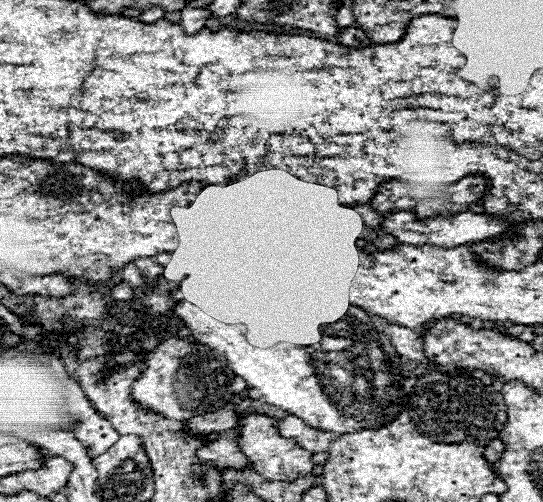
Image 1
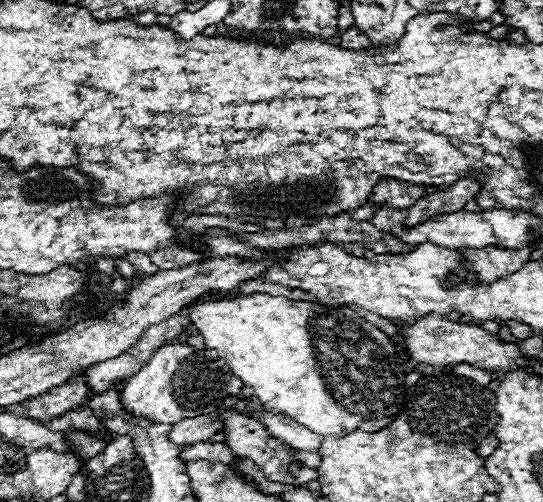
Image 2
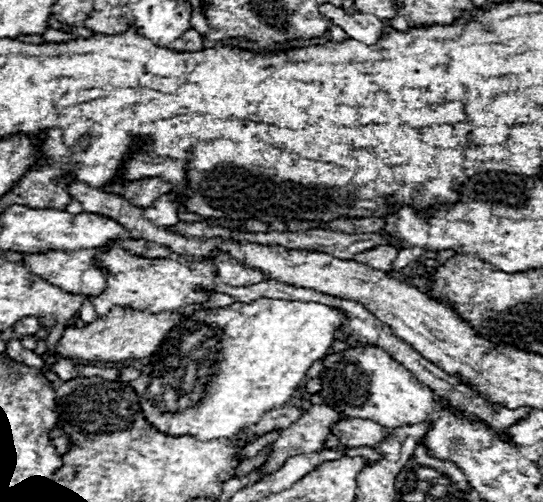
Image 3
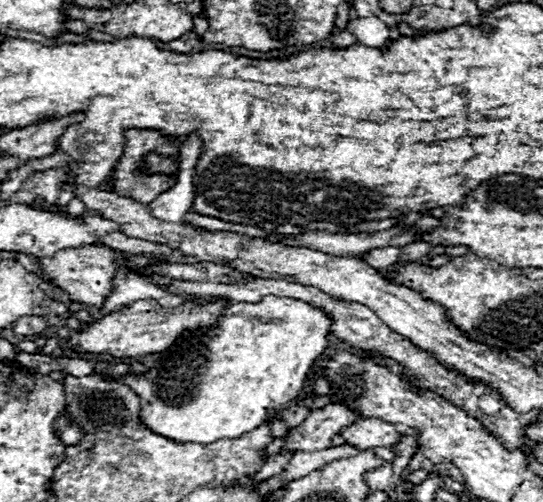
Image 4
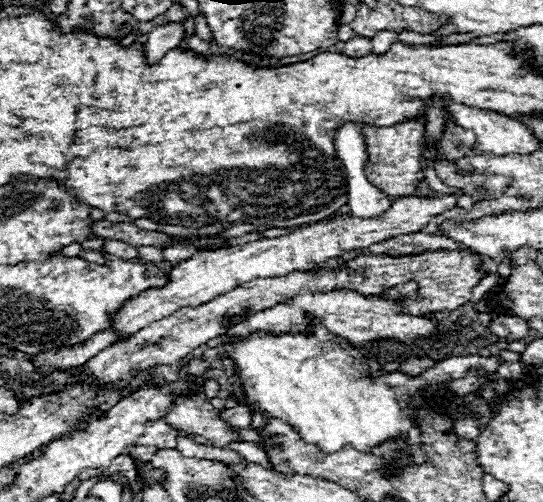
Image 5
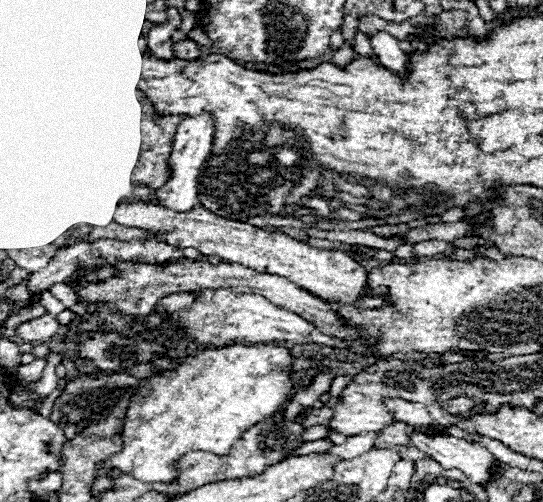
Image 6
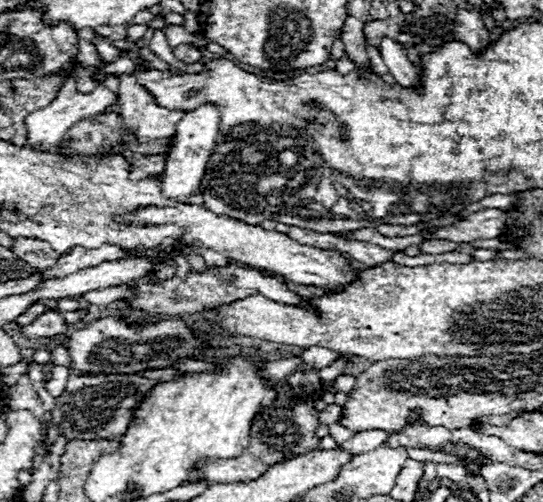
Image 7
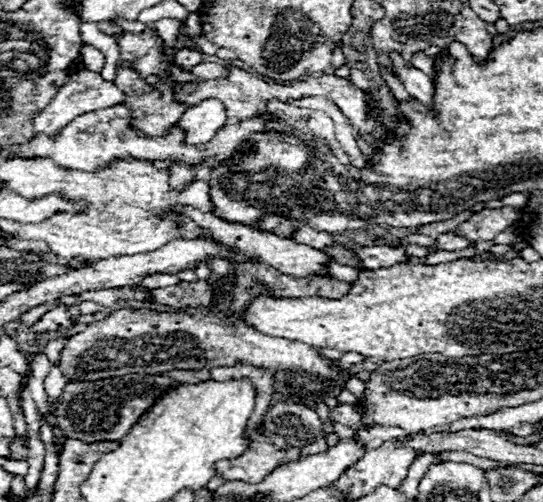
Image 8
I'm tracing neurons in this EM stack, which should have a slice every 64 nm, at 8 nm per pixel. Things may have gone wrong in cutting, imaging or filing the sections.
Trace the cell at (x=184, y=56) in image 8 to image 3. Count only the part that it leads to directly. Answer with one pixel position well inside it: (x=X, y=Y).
(x=191, y=41)

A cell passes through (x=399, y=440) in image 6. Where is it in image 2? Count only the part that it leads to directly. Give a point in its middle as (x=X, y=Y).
(x=189, y=432)

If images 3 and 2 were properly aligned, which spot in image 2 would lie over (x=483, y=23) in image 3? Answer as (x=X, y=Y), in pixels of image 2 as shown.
(x=59, y=23)

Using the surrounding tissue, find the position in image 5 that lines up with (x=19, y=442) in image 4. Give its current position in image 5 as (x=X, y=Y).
(x=523, y=442)

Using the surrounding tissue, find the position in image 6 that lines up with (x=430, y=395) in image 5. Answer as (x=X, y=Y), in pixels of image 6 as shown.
(x=112, y=395)

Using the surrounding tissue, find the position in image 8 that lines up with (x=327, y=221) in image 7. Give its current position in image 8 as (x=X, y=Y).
(x=327, y=221)

